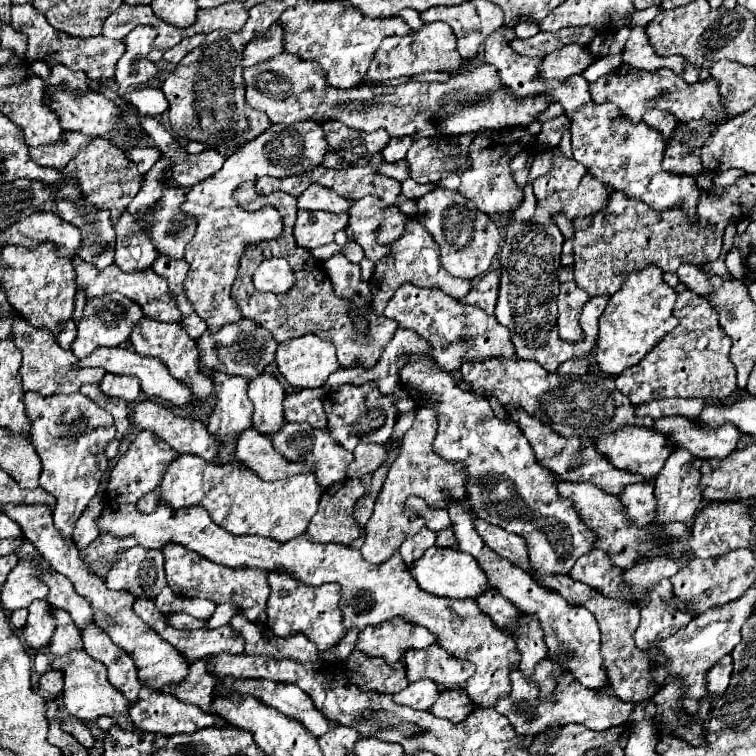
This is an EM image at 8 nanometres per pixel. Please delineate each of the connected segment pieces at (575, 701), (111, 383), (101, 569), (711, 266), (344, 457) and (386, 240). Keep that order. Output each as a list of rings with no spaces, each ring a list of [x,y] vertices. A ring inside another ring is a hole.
[[[547,658],[543,660],[541,664],[535,666],[535,674],[531,678],[525,678],[519,670],[513,670],[510,673],[511,684],[513,684],[513,690],[509,696],[505,698],[499,698],[495,710],[509,718],[509,722],[513,724],[513,728],[523,734],[523,736],[537,736],[539,732],[543,732],[547,726],[551,724],[569,724],[569,722],[577,722],[577,724],[583,724],[591,730],[609,730],[609,728],[615,728],[615,726],[623,726],[629,722],[629,716],[635,708],[633,702],[623,702],[619,700],[617,696],[597,696],[597,692],[593,690],[587,690],[573,674],[565,674],[559,684],[557,684],[557,702],[545,702],[539,698],[539,686],[543,684],[543,680],[551,674],[553,670],[553,662]]]
[[[105,374],[101,380],[101,390],[105,396],[117,396],[127,402],[135,402],[135,398],[141,392],[139,380],[135,376],[117,376],[117,374]]]
[[[99,536],[93,544],[89,544],[89,548],[81,550],[81,560],[85,560],[89,572],[103,576],[105,580],[109,568],[113,568],[113,564],[119,560],[119,554],[133,546],[137,546],[137,540],[133,538],[117,540],[115,536]]]
[[[719,258],[715,262],[704,264],[702,268],[704,272],[707,272],[707,274],[715,274],[721,276],[721,278],[732,278],[723,259]]]
[[[287,422],[279,434],[271,436],[271,440],[273,440],[275,450],[279,454],[283,454],[287,460],[315,464],[317,466],[315,468],[315,476],[317,476],[317,482],[319,482],[321,488],[329,488],[329,486],[341,482],[341,480],[345,480],[345,470],[353,462],[353,452],[349,452],[341,444],[337,444],[329,436],[327,428],[317,430],[311,424],[307,424],[307,422],[303,422],[303,424],[291,424],[291,422]]]
[[[387,208],[385,210],[385,220],[381,224],[381,230],[377,232],[377,240],[381,244],[393,244],[401,234],[403,234],[403,228],[405,228],[405,222],[409,220],[407,216],[403,216],[397,208]]]

